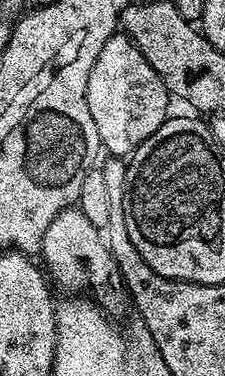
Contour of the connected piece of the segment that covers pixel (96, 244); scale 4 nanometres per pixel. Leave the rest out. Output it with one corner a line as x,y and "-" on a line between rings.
79,208
62,209
57,219
49,223
49,229
43,236
42,257
44,261
42,264
56,286
59,284
71,289
67,291
75,293
91,288
95,292
94,300
107,311
112,311
111,309
117,308
122,301
125,301
124,290
115,289
115,284
118,286
121,278
115,257
111,253
104,234
93,223
89,223
89,219
85,219
85,215

